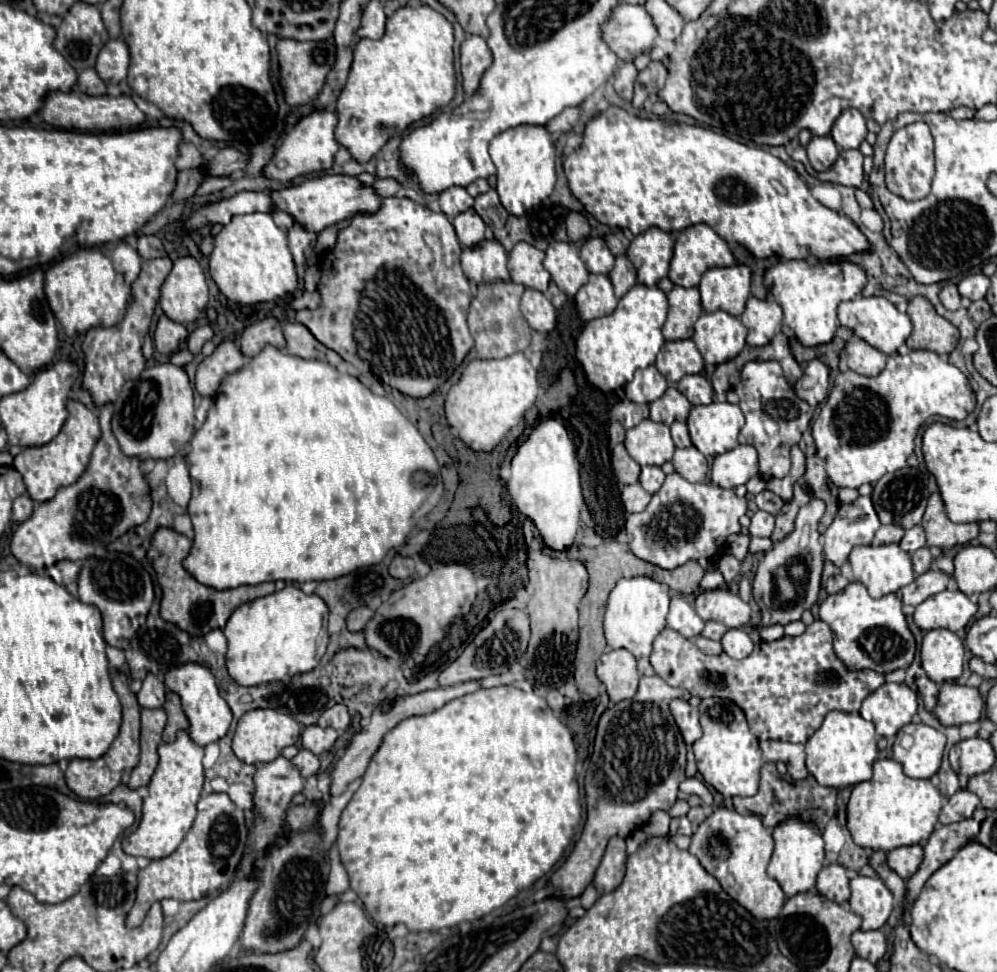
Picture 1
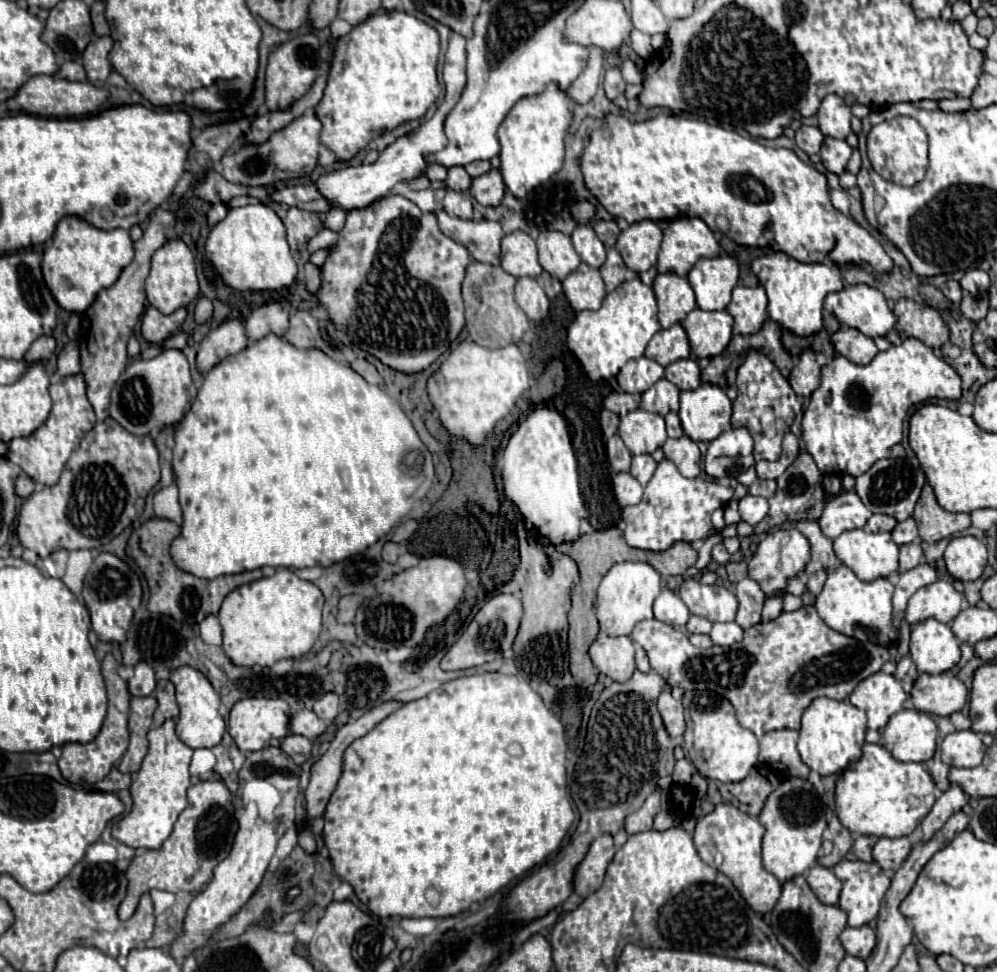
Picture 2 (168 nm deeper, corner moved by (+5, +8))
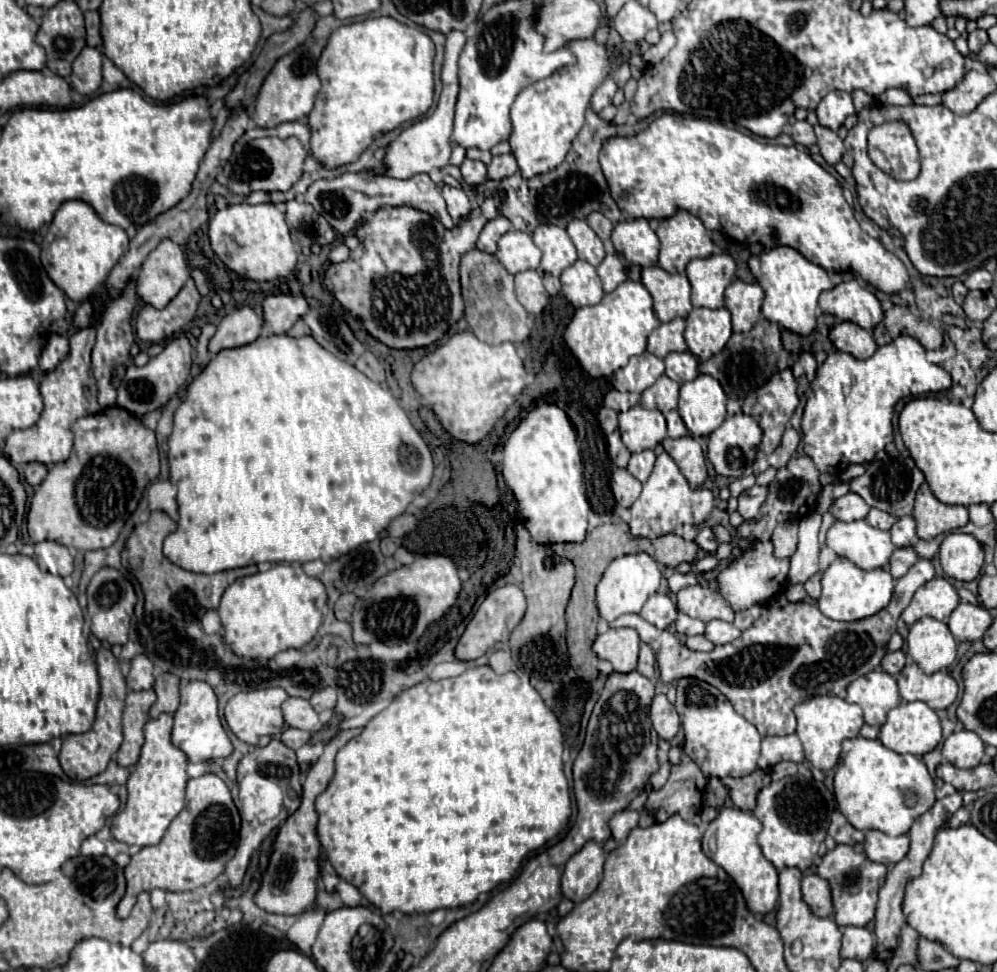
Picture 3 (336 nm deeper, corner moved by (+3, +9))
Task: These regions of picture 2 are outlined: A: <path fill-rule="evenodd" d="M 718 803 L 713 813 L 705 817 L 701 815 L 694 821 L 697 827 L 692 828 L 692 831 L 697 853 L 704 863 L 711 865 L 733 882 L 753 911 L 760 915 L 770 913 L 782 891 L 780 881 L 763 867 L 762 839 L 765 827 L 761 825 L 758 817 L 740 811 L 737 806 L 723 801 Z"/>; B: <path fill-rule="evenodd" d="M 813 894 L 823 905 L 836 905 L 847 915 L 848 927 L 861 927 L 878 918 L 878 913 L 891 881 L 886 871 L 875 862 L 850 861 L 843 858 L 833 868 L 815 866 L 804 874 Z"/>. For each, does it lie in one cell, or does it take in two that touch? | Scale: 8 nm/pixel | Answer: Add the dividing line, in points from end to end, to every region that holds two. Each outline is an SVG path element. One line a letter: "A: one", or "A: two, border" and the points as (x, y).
A: one
B: two, border (832, 868), (832, 872), (841, 882), (838, 905)

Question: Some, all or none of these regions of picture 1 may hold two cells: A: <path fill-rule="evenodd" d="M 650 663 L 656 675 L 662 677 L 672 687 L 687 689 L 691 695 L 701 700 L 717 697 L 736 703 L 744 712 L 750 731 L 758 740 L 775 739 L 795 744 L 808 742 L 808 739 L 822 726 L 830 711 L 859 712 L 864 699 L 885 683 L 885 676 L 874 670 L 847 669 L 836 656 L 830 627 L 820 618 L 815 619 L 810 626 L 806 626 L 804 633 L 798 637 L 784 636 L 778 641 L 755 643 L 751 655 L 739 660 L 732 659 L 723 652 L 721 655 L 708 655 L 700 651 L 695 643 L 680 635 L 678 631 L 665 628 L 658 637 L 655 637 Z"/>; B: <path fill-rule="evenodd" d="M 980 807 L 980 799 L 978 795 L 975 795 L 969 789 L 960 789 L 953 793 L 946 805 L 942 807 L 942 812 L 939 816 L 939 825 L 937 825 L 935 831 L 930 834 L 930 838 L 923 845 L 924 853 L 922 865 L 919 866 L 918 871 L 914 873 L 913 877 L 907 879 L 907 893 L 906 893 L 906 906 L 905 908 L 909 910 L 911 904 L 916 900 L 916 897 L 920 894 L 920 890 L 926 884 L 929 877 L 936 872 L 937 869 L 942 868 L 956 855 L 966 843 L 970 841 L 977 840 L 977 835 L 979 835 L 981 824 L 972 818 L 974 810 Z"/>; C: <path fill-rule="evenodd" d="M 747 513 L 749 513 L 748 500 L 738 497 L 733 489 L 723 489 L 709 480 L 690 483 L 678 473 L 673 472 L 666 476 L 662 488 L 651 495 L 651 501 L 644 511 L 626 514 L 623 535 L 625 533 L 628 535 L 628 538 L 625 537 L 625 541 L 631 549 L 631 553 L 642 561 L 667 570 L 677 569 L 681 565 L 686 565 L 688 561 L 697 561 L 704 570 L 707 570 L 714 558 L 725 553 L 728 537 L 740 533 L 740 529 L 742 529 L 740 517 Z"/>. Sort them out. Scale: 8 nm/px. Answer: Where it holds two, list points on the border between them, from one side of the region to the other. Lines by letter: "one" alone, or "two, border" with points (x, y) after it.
A: one
B: two, border (971, 818), (955, 822), (939, 824)
C: one

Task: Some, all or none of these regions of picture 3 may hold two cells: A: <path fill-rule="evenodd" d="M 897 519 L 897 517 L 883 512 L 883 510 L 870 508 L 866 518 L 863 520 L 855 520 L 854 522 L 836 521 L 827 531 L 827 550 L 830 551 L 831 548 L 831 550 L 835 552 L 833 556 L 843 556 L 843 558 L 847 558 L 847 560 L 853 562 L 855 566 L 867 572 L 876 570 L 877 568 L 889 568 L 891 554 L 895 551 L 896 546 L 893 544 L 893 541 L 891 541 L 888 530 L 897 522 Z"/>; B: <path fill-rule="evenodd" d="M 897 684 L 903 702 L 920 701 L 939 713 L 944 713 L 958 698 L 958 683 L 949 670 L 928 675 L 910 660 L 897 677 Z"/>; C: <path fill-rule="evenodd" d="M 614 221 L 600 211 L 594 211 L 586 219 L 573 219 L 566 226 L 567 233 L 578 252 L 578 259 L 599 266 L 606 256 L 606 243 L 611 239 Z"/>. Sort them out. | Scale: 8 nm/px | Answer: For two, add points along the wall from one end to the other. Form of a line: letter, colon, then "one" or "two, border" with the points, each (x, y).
A: two, border (864, 518), (870, 525), (887, 531)
B: one
C: two, border (586, 219), (588, 225), (605, 243)

